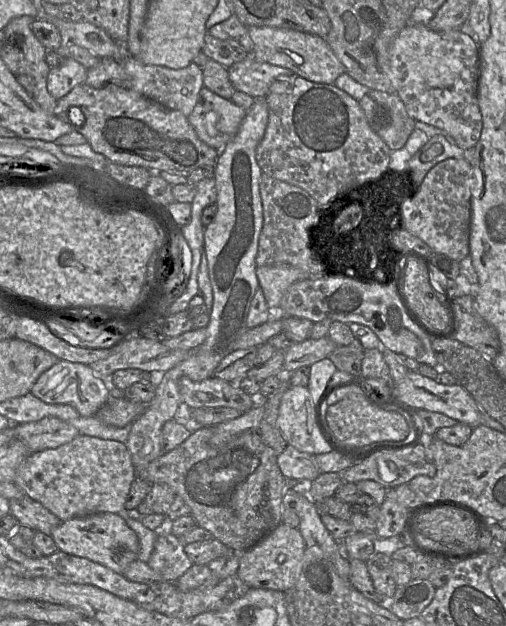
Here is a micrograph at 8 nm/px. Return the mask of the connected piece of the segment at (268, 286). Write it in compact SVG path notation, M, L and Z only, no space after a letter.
M289 265L257 267L256 276L266 303L273 311L279 311L281 299L293 283L308 279L306 272Z

